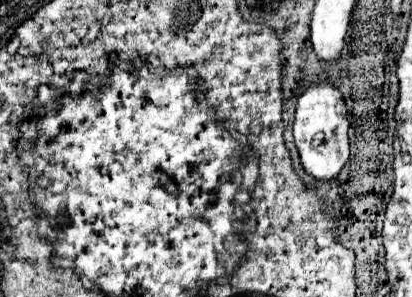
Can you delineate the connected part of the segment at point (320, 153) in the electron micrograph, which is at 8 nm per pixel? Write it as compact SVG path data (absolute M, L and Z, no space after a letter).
M329 79L313 81L303 89L303 93L297 99L295 109L295 125L293 125L293 137L295 145L301 155L303 169L313 175L315 179L327 181L335 179L341 171L341 167L349 159L349 119L347 119L347 105L343 101L341 91L331 83Z

